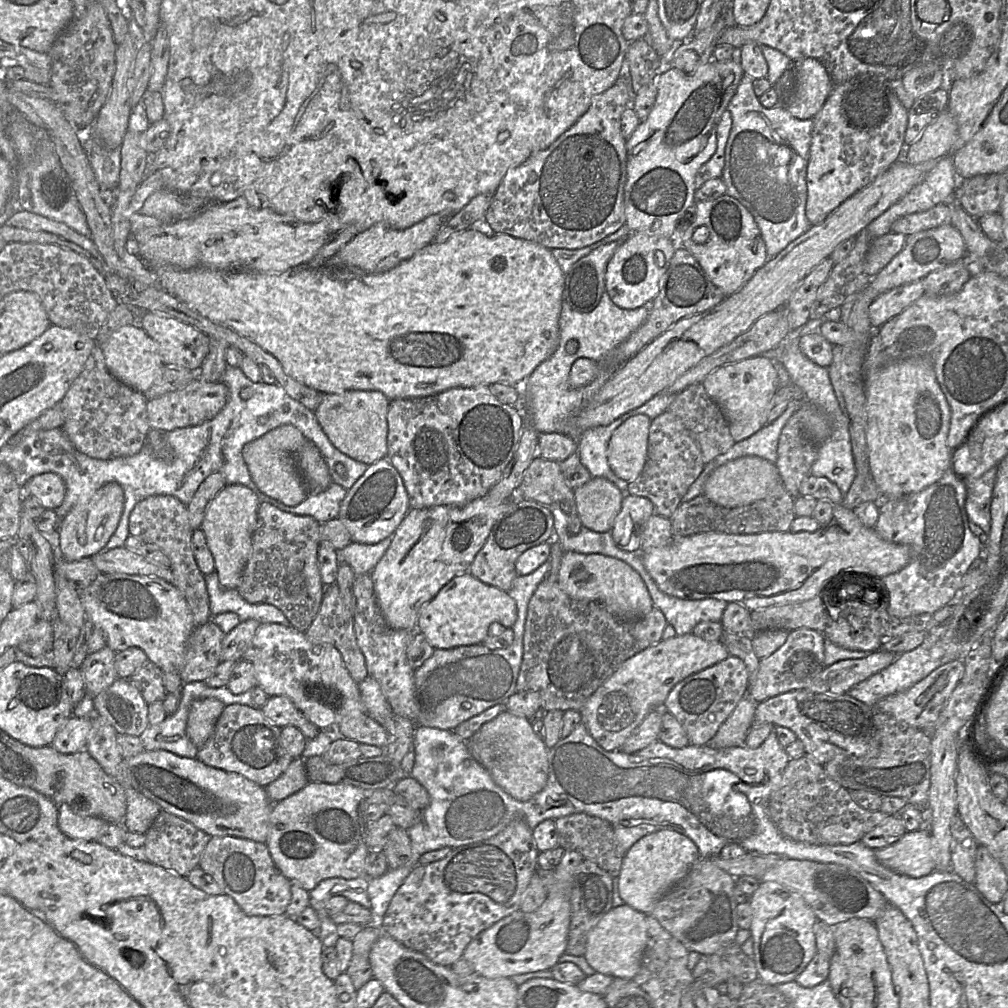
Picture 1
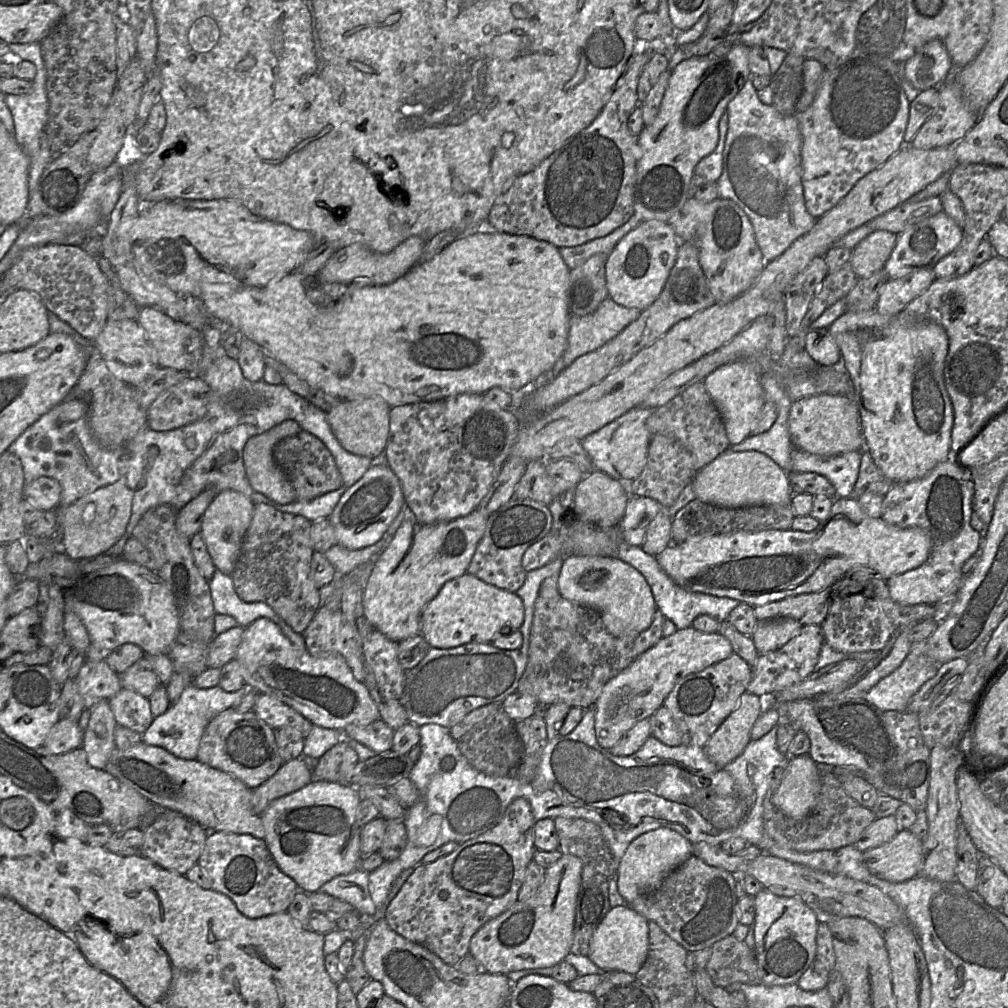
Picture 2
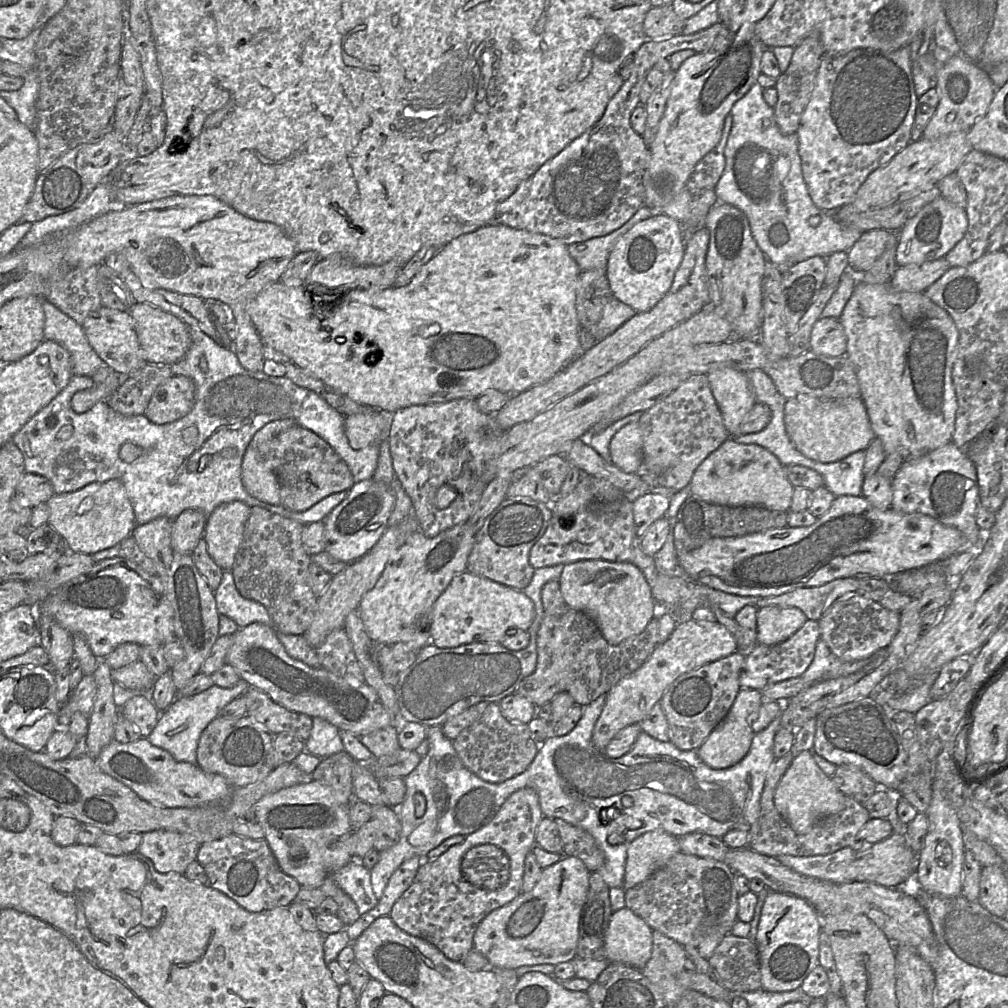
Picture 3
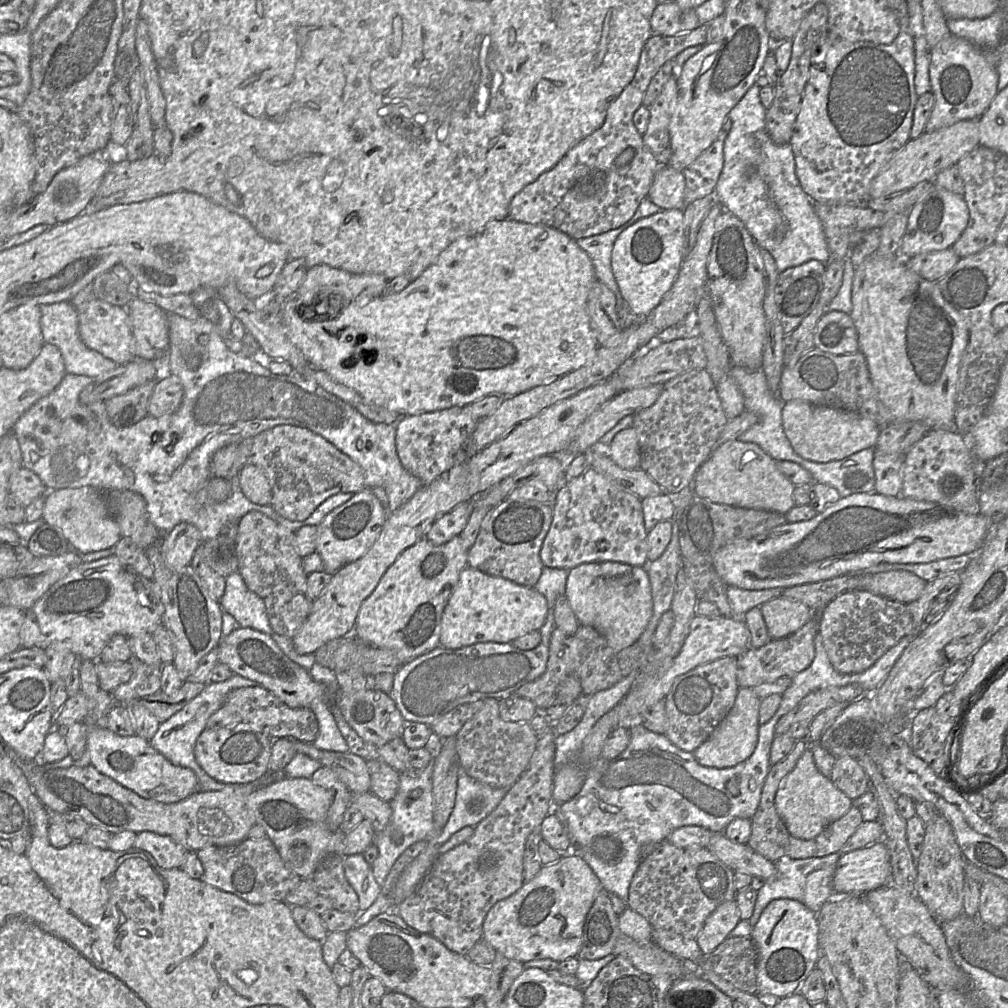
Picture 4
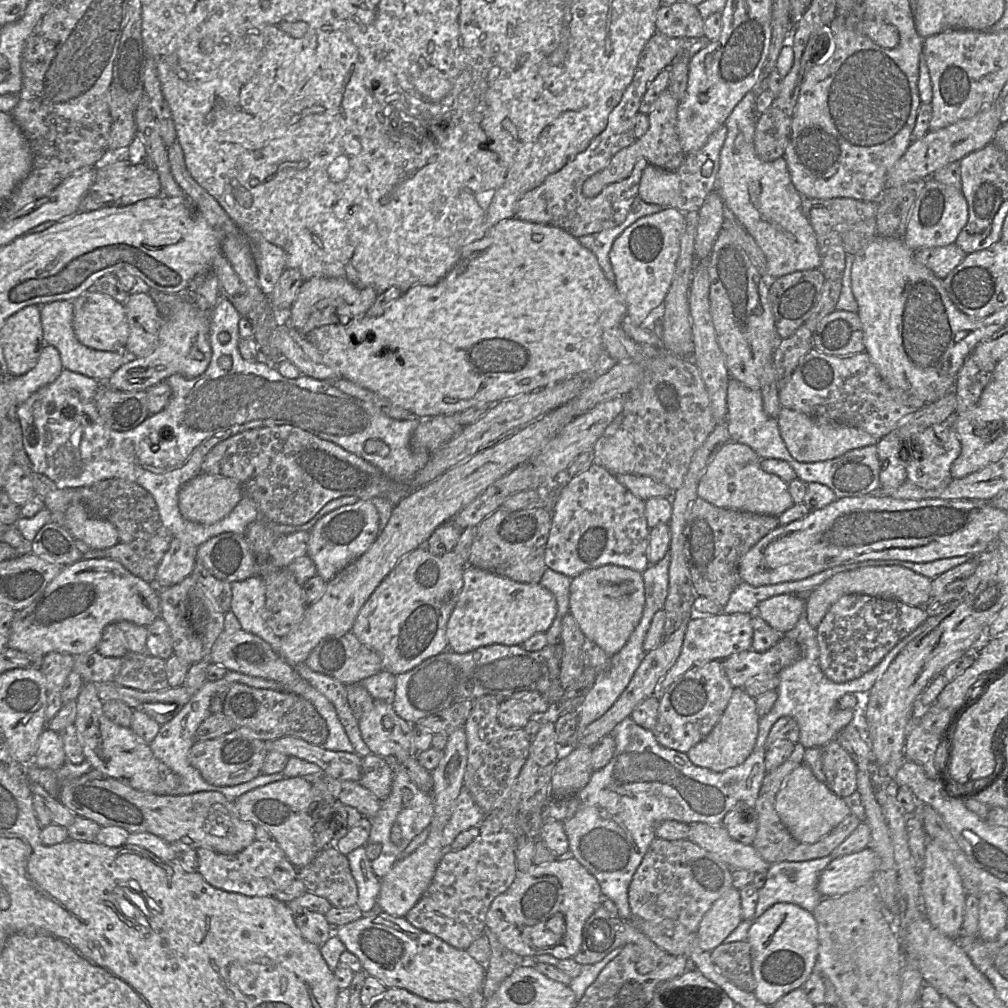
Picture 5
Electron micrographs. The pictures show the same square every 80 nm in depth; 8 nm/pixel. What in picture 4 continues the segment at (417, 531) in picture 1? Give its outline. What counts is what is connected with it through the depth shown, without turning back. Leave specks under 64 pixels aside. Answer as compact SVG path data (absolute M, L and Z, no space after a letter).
M460 536L439 546L423 538L405 549L383 574L374 591L362 602L352 634L364 643L390 650L402 664L438 647L441 617L461 571L467 567L468 551Z

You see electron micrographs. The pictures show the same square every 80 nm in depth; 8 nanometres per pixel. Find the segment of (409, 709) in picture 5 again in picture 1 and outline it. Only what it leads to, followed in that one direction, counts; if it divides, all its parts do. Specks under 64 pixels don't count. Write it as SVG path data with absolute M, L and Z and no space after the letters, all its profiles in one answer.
M548 559L534 572L517 576L507 591L517 606L517 619L512 626L513 643L504 649L489 649L482 643L453 649L435 649L414 671L419 715L415 726L454 730L459 724L496 704L504 704L516 692L516 682L523 657L523 636L527 607L538 585L550 570Z

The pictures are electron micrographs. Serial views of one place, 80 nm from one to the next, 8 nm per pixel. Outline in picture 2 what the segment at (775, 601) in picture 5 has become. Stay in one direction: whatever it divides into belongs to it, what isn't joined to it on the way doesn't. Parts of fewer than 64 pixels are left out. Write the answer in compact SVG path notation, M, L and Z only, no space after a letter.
M780 617L757 622L751 638L759 654L774 651L796 636L802 625L793 618Z

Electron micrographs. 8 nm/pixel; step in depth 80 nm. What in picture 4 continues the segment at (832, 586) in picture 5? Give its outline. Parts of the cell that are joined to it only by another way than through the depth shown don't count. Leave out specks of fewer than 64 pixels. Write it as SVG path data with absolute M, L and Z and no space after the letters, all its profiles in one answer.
M888 571L865 575L860 579L860 589L902 604L916 600L927 582L908 571Z

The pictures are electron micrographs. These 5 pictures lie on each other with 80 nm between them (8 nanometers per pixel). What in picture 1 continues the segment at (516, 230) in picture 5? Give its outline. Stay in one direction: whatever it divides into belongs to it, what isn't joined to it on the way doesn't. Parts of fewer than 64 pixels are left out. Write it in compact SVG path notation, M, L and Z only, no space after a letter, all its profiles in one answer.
M466 229L453 234L445 242L432 241L393 269L377 274L335 266L334 262L324 265L300 265L281 273L220 271L205 267L182 270L171 266L160 267L155 273L159 286L167 293L215 324L230 328L257 344L280 362L287 375L324 394L353 390L380 391L389 400L395 400L427 397L458 387L489 387L495 383L519 386L518 388L522 390L527 378L539 364L556 351L559 344L559 316L563 302L565 273L550 249L506 234L487 236L477 230Z

